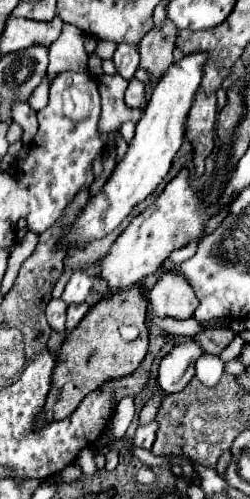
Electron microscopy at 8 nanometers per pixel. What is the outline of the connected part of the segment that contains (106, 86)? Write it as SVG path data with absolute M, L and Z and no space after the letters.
M101 75L99 77L99 93L101 93L101 114L98 128L106 132L106 125L121 125L123 121L139 121L141 113L131 109L123 101L123 93L127 89L127 81L121 75Z

